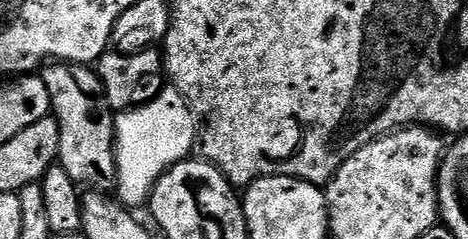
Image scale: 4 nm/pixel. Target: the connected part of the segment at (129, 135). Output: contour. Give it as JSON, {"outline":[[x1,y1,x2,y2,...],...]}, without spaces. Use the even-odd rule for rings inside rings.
{"outline":[[174,87,164,88,140,109,128,109,114,118,115,189,124,206,148,204,151,191,167,170,192,156,197,143,197,122]]}

